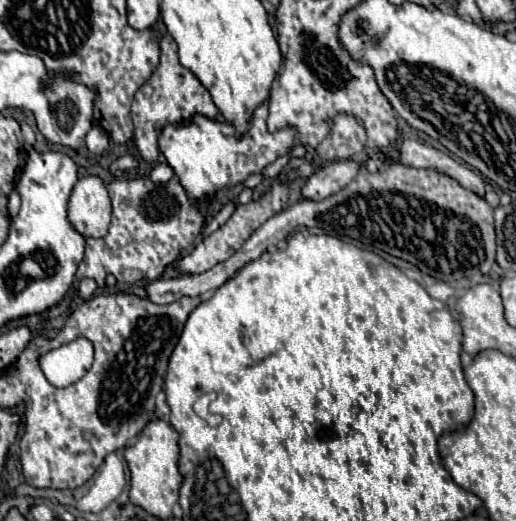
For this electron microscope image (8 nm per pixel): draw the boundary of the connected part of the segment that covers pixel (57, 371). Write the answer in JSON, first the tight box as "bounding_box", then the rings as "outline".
{"bounding_box":[40,338,94,388],"outline":[[[78,338],[44,354],[40,358],[40,366],[52,386],[66,388],[78,382],[90,370],[92,356],[94,356],[92,342],[86,338]]]}

